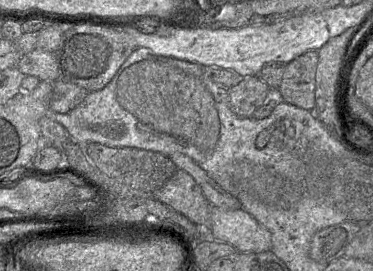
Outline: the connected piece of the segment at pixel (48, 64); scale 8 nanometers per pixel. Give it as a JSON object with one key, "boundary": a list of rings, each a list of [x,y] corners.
{"boundary":[[[34,49],[21,56],[16,67],[24,76],[34,76],[40,81],[54,82],[59,79],[56,54]]]}

